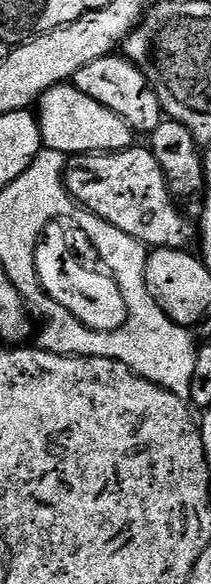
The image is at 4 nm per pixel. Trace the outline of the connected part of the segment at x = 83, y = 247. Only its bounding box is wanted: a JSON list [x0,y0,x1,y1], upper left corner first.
[38,214,129,332]

